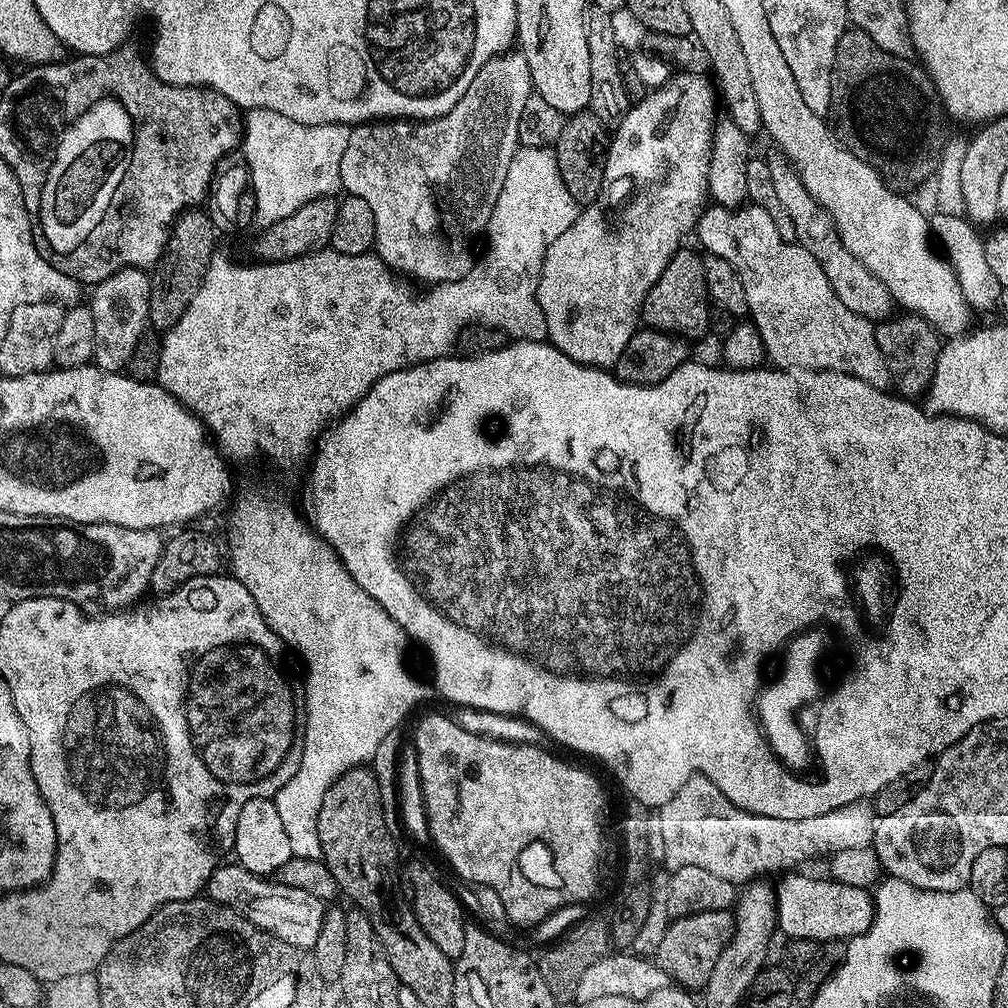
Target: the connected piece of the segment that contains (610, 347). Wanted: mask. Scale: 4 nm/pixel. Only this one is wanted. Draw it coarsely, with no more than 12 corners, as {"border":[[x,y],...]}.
{"border":[[669,75],[544,255],[547,341],[615,367],[708,190],[713,81]]}

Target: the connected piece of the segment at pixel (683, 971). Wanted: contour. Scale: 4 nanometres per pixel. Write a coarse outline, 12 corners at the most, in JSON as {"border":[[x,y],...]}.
{"border":[[728,912],[668,928],[654,957],[660,977],[703,997],[726,946]]}

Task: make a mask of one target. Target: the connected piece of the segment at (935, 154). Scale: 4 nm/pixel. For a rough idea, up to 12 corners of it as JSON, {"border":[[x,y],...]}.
{"border":[[841,34],[831,131],[889,187],[931,181],[946,113],[923,67]]}

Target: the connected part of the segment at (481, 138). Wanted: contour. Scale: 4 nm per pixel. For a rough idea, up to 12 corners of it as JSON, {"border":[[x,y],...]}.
{"border":[[524,53],[433,120],[348,133],[340,183],[375,255],[460,280],[534,89]]}

